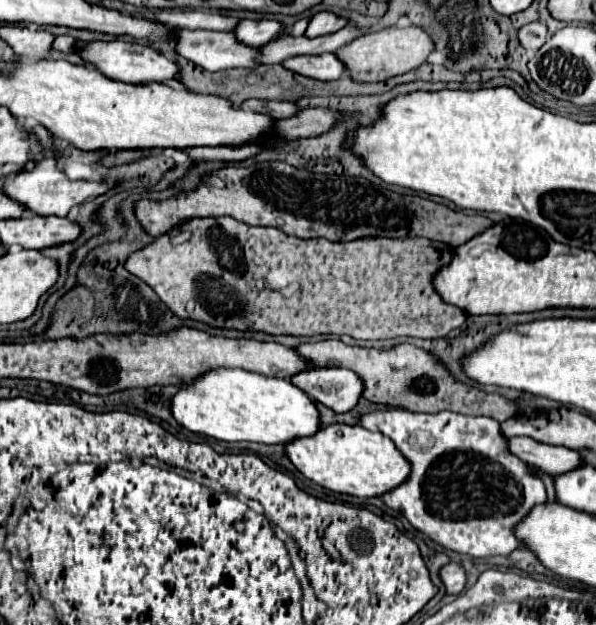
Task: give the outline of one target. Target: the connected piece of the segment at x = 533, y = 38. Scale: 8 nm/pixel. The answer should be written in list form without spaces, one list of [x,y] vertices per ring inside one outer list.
[[[533,21],[533,23],[527,23],[519,29],[519,41],[525,49],[531,49],[531,51],[537,51],[543,43],[545,43],[545,37],[547,37],[547,25],[541,23],[541,21]]]

